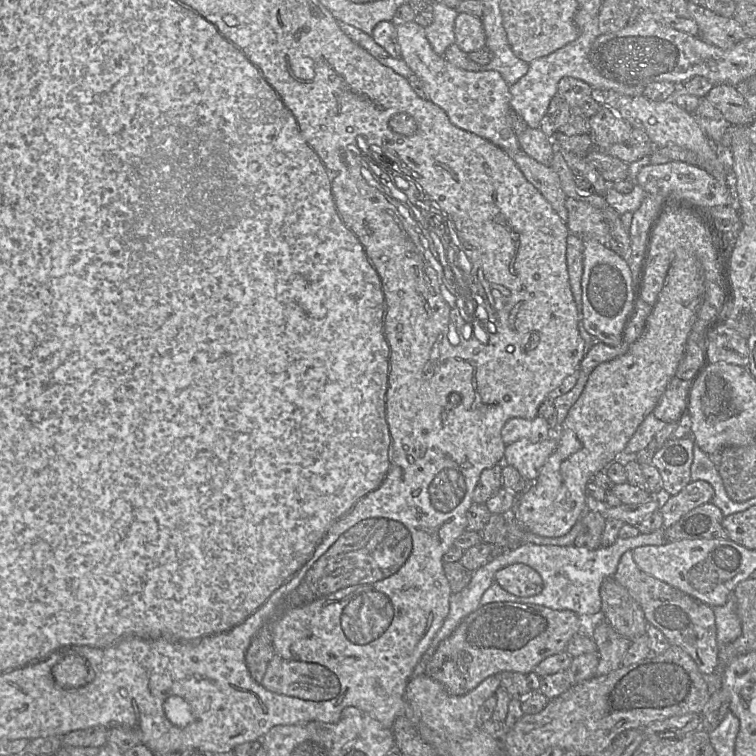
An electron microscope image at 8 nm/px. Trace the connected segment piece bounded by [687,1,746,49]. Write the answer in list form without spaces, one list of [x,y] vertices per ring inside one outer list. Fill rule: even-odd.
[[[688,1],[687,9],[698,25],[698,36],[709,44],[729,49],[746,38],[734,17],[720,16],[691,1]]]

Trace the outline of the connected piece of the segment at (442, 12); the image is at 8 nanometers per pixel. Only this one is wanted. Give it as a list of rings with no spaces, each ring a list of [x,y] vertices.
[[[435,1],[432,7],[433,21],[424,30],[434,52],[444,56],[448,47],[455,43],[454,25],[458,12]]]

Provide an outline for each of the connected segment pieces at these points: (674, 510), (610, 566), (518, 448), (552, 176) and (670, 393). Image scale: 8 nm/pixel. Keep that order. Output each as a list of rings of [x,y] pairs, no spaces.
[[[690,481],[678,494],[661,503],[663,527],[668,528],[692,509],[712,501],[713,487],[706,481]]]
[[[659,529],[649,534],[639,534],[631,538],[618,538],[609,547],[597,549],[578,548],[575,545],[538,545],[524,543],[513,545],[511,548],[498,549],[493,558],[497,565],[496,572],[501,568],[514,564],[523,563],[535,569],[542,578],[543,589],[534,596],[519,597],[504,590],[496,581],[483,593],[480,605],[499,602],[514,601],[528,604],[537,604],[555,610],[569,610],[579,617],[600,617],[602,582],[614,575],[621,556],[628,550],[644,545],[662,545],[666,543],[664,529]]]
[[[520,439],[506,445],[503,463],[517,469],[524,479],[534,482],[557,445],[558,442],[552,439],[542,442]]]
[[[521,148],[518,152],[508,154],[525,178],[544,196],[567,225],[566,195],[562,190],[557,173],[549,165],[544,165],[531,158]]]
[[[674,376],[654,408],[653,414],[665,423],[685,422],[691,385],[692,381]]]

